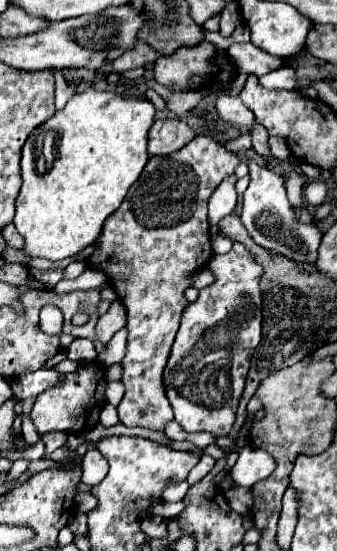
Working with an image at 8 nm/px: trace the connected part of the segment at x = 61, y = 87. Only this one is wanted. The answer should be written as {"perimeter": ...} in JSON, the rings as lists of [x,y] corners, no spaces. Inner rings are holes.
{"perimeter":[[[52,70],[52,72],[54,72],[54,78],[56,78],[56,108],[62,110],[64,104],[70,100],[70,96],[74,96],[74,90],[66,84],[60,70]]]}

